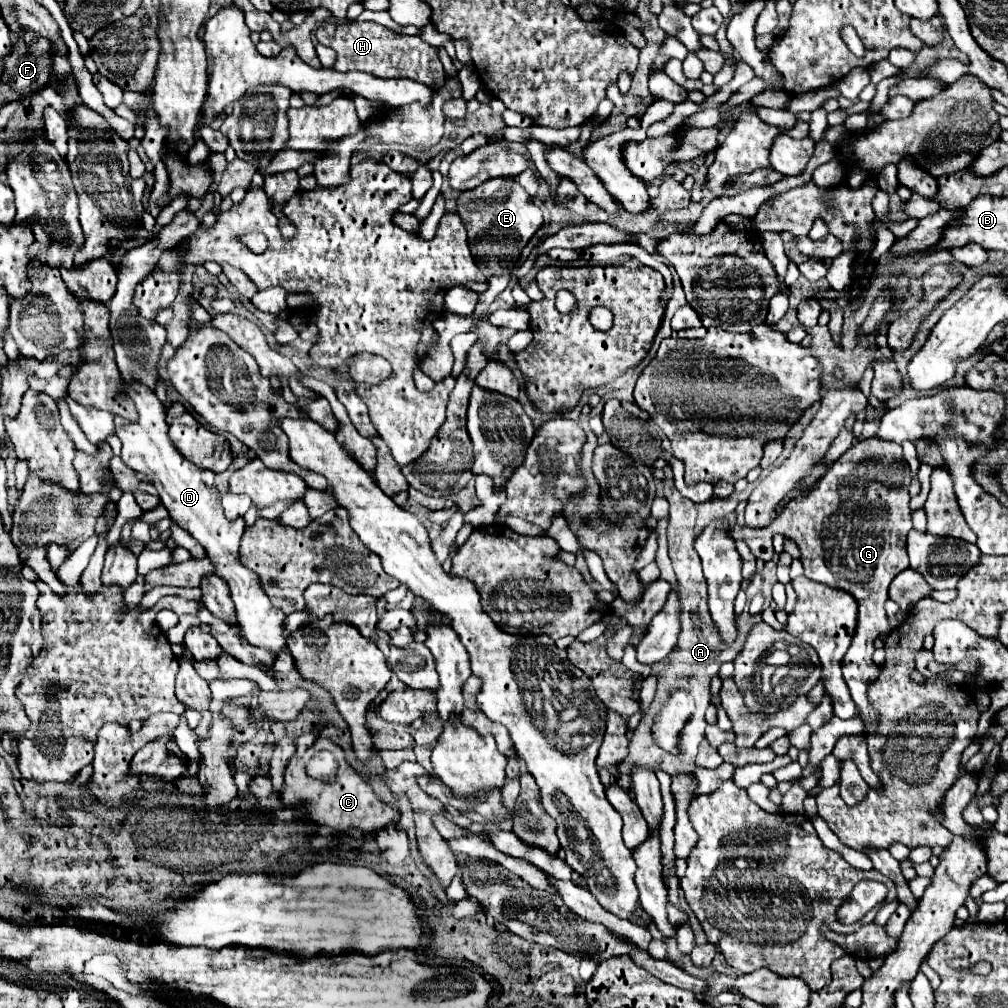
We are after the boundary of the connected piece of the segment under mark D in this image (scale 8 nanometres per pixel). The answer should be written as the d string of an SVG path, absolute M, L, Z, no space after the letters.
M142 383L126 385L124 393L134 401L138 409L138 421L128 423L122 417L114 419L116 435L122 441L122 461L130 469L144 473L154 481L154 487L160 493L162 505L170 511L170 519L182 529L186 529L208 551L208 559L216 565L216 575L224 579L230 589L230 599L234 601L234 609L236 609L246 641L278 657L286 647L286 639L284 639L286 615L280 609L274 609L270 605L268 597L258 585L256 575L244 565L240 565L238 561L238 549L244 535L244 521L242 519L228 521L224 517L224 509L218 503L218 495L220 495L218 489L206 483L204 471L196 467L194 463L190 463L188 459L184 459L178 453L178 449L172 445L168 437L166 411L156 399L156 395Z

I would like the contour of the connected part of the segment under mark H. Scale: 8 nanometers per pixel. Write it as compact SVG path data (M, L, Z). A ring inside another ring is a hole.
M322 23L318 27L318 41L326 47L332 47L338 53L338 61L334 65L336 71L366 71L376 77L408 77L412 81L424 83L428 87L442 87L446 83L446 73L436 55L436 49L424 43L420 37L398 35L378 23L348 23L334 25Z

